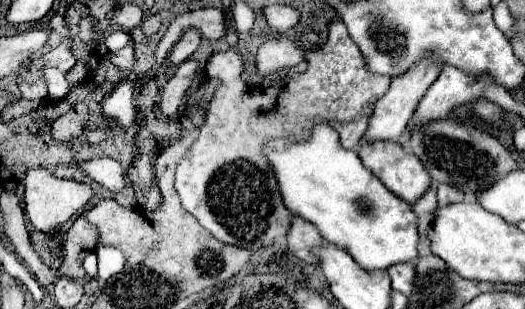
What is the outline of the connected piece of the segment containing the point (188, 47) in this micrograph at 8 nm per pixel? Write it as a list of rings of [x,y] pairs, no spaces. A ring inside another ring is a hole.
[[[194,31],[194,33],[190,33],[188,37],[180,37],[180,41],[174,45],[174,49],[172,49],[172,53],[170,53],[170,57],[168,57],[168,61],[172,63],[172,65],[180,65],[182,61],[186,61],[186,59],[190,59],[190,55],[198,49],[198,45],[200,45],[200,33],[198,31]]]

